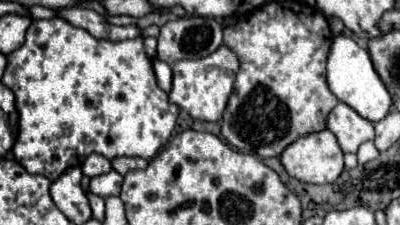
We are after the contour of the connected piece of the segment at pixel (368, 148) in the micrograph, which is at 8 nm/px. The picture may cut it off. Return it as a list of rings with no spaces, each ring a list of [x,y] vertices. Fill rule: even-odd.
[[[367,140],[365,144],[361,144],[361,148],[357,150],[359,164],[367,164],[369,160],[375,160],[377,156],[379,156],[379,152],[377,152],[377,148],[375,148],[375,144],[371,140]]]

